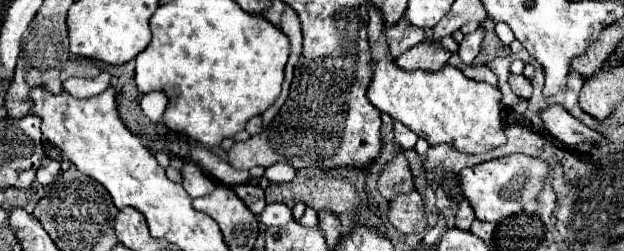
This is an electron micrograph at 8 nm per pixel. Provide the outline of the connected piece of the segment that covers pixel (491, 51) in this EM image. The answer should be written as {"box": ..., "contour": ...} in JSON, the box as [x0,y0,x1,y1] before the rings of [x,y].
{"box":[473,18,511,66],"contour":[[[487,18],[483,20],[483,28],[485,28],[485,40],[483,40],[483,46],[481,46],[481,52],[477,54],[477,58],[473,60],[473,66],[477,64],[487,64],[499,56],[507,56],[511,54],[511,50],[507,46],[501,44],[501,40],[497,38],[495,34],[495,24],[493,22],[487,22]]]}

